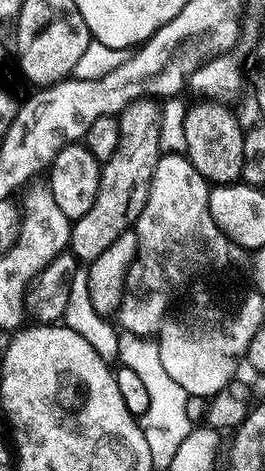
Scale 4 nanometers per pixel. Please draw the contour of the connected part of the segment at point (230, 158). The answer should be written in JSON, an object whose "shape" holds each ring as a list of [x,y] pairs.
{"shape":[[[210,98],[196,99],[196,104],[192,103],[185,114],[185,146],[186,157],[192,166],[212,185],[233,184],[241,177],[241,162],[243,161],[243,133],[236,113],[226,103]]]}

